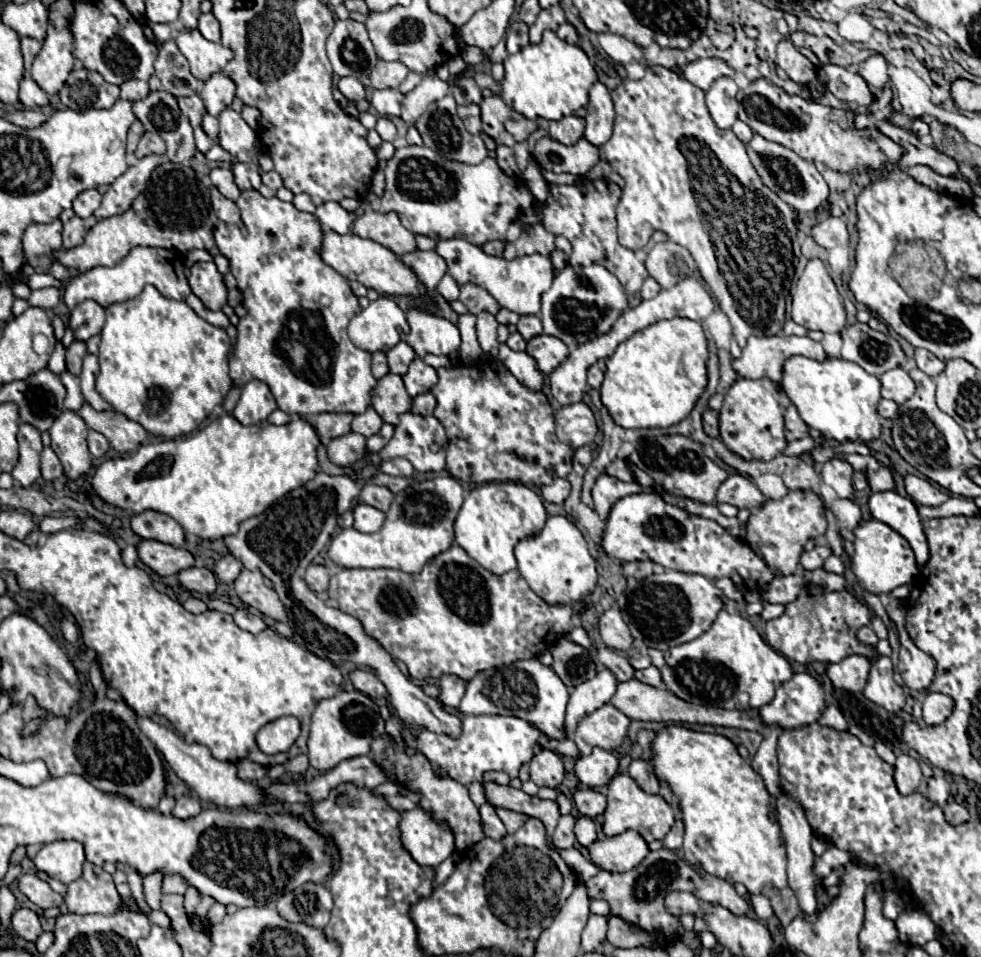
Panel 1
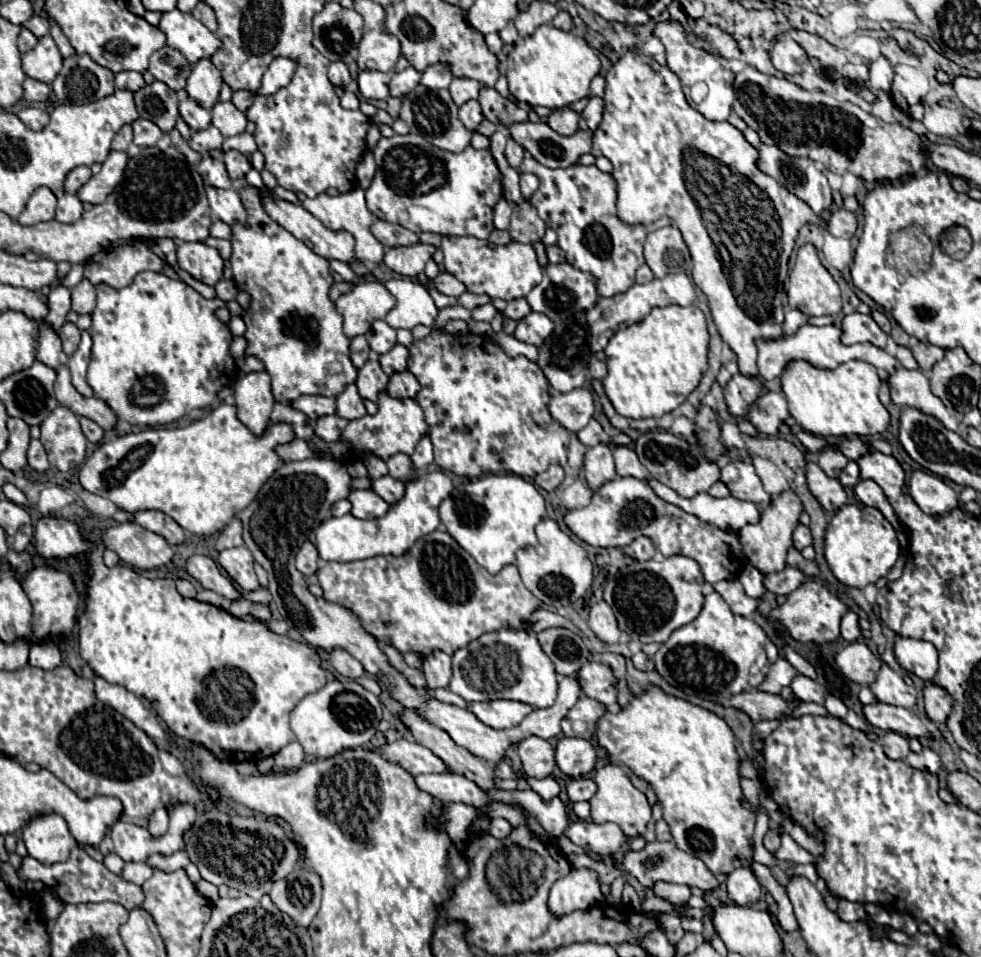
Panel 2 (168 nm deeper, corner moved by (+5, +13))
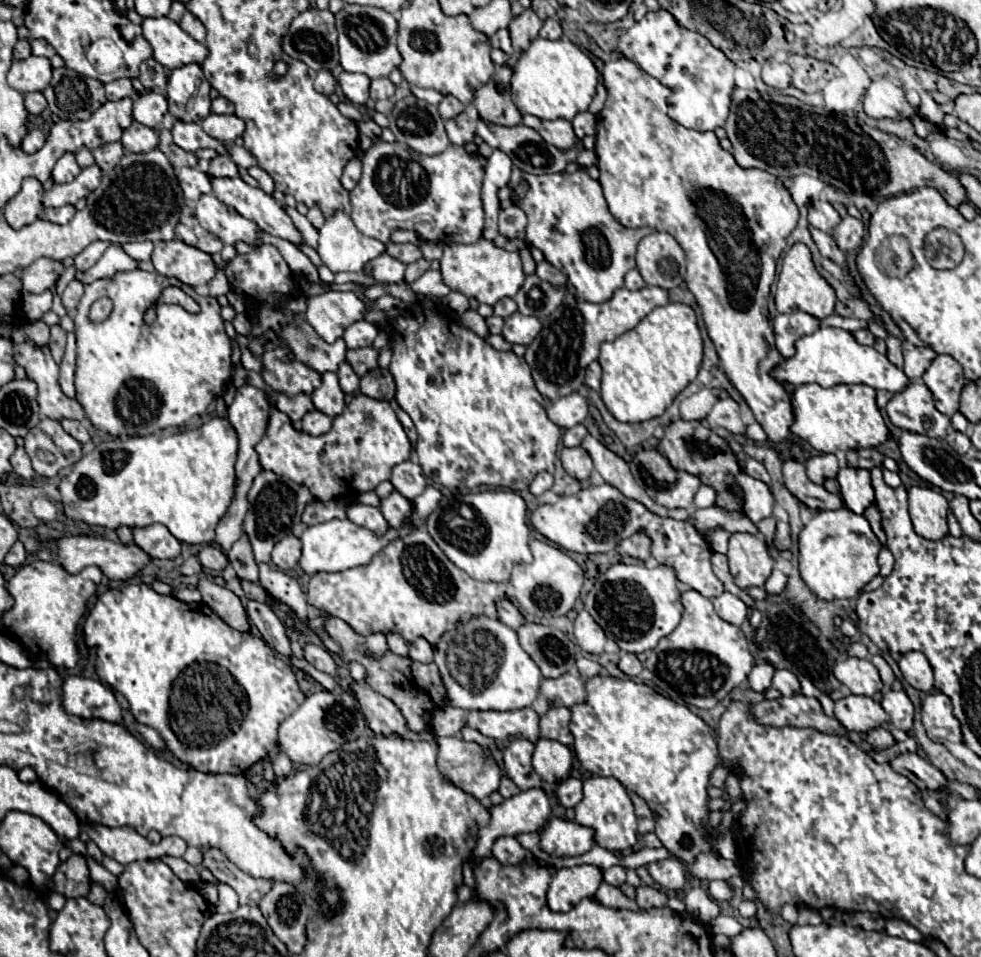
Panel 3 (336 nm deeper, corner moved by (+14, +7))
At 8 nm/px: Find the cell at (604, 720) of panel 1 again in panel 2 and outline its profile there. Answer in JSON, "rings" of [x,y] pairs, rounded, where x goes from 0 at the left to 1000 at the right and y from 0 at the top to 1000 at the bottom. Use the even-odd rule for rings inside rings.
{"rings":[[[592,728],[572,753],[572,762],[576,770],[592,770],[602,772],[607,766],[607,755],[617,745],[617,739],[600,728]]]}

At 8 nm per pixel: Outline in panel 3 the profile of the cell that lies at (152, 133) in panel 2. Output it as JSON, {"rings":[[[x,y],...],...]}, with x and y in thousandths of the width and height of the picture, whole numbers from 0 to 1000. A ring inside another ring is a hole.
{"rings":[[[135,126],[135,131],[124,141],[124,152],[135,160],[151,160],[161,152],[161,139],[141,126]]]}

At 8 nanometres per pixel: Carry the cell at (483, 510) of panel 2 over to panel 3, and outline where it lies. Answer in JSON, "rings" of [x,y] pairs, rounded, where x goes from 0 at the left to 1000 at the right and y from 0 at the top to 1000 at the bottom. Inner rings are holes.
{"rings":[[[495,511],[487,515],[475,515],[475,517],[465,517],[461,521],[453,519],[446,530],[438,536],[438,542],[434,544],[434,553],[440,559],[440,563],[446,567],[446,572],[457,580],[457,584],[475,597],[481,605],[485,607],[518,607],[520,597],[524,588],[540,588],[542,578],[538,574],[538,563],[540,563],[540,553],[538,553],[538,532],[536,524],[524,515],[524,513],[514,513],[514,511]]]}

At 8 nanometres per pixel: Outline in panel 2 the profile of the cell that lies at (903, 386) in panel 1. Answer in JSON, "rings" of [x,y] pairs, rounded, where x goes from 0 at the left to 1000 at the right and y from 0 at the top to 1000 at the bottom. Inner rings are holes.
{"rings":[[[914,383],[910,392],[904,394],[908,400],[908,417],[912,423],[925,423],[937,427],[939,432],[955,436],[965,448],[978,450],[982,434],[973,432],[973,427],[965,427],[957,415],[953,415],[947,406],[947,394],[933,386],[927,388],[923,383]]]}

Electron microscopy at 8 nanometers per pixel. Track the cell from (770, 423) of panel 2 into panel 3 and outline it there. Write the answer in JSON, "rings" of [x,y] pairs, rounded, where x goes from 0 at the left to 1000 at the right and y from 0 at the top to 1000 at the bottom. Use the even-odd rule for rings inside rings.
{"rings":[[[746,415],[734,417],[734,419],[728,423],[728,427],[724,429],[724,434],[722,434],[720,440],[722,440],[724,448],[738,446],[738,448],[742,448],[742,450],[748,452],[748,455],[760,455],[760,444],[756,442],[754,423],[752,423]]]}

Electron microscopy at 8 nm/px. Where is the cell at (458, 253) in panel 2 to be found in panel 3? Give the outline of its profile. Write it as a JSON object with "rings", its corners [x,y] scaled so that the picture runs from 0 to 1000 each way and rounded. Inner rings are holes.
{"rings":[[[489,250],[481,256],[457,254],[453,256],[453,266],[449,271],[449,285],[453,287],[453,296],[475,310],[485,310],[489,317],[506,319],[514,310],[524,310],[532,300],[536,287],[532,283],[532,273],[528,264],[504,258],[502,252]]]}

